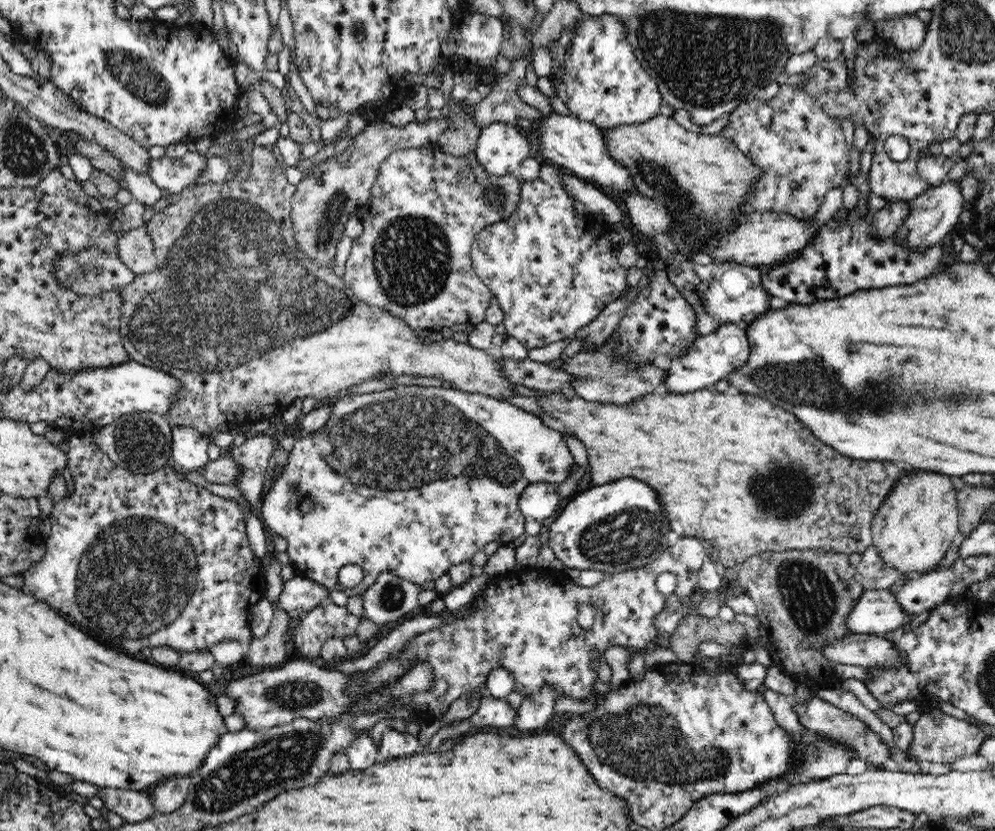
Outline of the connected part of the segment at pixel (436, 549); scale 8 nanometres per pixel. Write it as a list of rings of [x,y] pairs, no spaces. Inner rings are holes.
[[[397,385],[382,391],[363,394],[345,392],[334,399],[331,405],[331,413],[324,426],[316,432],[307,433],[296,441],[296,448],[291,450],[286,466],[274,476],[276,482],[265,495],[258,515],[264,520],[264,524],[270,527],[270,530],[288,542],[285,552],[289,554],[290,563],[296,566],[298,576],[313,580],[328,589],[344,591],[349,597],[362,595],[383,572],[392,572],[420,586],[428,580],[435,581],[439,576],[446,574],[454,564],[470,562],[474,554],[489,542],[497,542],[499,545],[510,544],[525,532],[525,516],[519,509],[520,495],[525,488],[536,482],[546,482],[557,487],[572,474],[570,464],[574,464],[574,458],[570,455],[570,450],[564,441],[564,433],[556,430],[551,423],[545,424],[538,415],[488,395],[460,392],[458,389],[444,387]],[[295,483],[300,487],[299,495],[291,490]],[[307,496],[312,499],[312,508],[310,512],[301,514],[299,504],[301,498]],[[346,564],[358,564],[364,570],[362,582],[354,588],[344,588],[336,578],[336,572]]]

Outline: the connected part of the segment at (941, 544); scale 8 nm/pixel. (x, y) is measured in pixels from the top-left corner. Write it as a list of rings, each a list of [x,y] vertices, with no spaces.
[[[910,471],[885,498],[871,522],[873,545],[878,549],[882,562],[898,571],[898,574],[926,572],[944,558],[950,543],[959,537],[957,482],[948,475],[930,471]]]

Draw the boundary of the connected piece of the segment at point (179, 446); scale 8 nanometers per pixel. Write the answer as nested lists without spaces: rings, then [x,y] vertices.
[[[172,426],[172,458],[182,470],[201,470],[208,464],[208,443],[206,435],[190,427]]]

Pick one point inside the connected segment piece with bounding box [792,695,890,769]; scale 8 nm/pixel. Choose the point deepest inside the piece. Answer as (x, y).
(815, 714)

